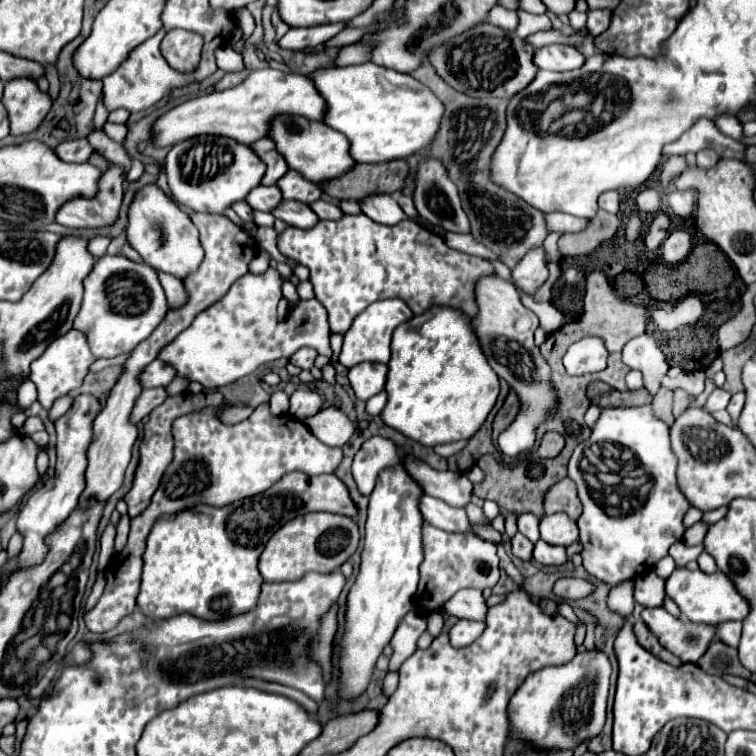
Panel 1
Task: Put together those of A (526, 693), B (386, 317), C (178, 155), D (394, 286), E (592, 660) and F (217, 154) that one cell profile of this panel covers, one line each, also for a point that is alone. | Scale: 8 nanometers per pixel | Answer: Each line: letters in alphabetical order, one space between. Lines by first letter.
A E
B
C F
D

